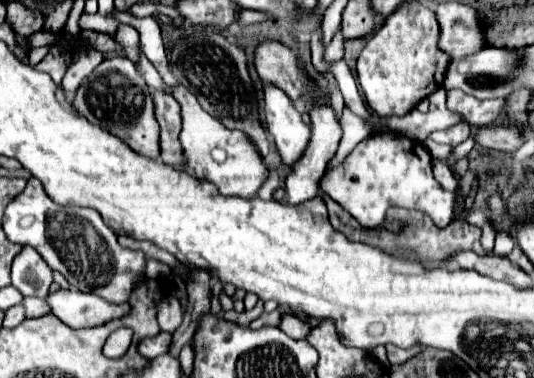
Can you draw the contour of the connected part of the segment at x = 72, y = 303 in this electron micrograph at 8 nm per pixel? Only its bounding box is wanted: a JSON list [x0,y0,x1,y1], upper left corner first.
[46,290,130,328]

